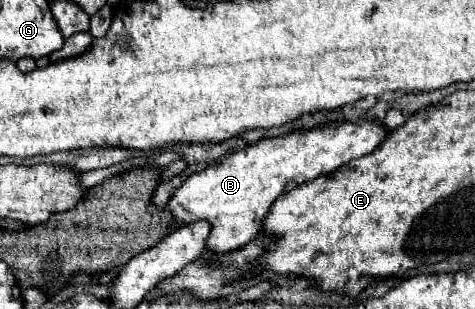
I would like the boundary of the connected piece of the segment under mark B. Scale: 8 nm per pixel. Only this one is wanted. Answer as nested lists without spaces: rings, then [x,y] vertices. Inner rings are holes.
[[[355,121],[355,123],[339,123],[337,127],[321,127],[321,129],[309,129],[309,131],[295,131],[279,137],[267,137],[251,143],[249,147],[235,151],[221,159],[215,165],[209,165],[205,171],[193,173],[185,185],[181,185],[171,201],[169,201],[169,211],[175,215],[177,221],[189,223],[189,221],[199,221],[205,219],[211,223],[211,233],[207,239],[207,249],[213,253],[229,253],[235,249],[245,247],[249,241],[253,241],[261,231],[263,231],[263,221],[273,207],[273,201],[277,197],[289,193],[295,189],[295,185],[303,185],[319,175],[327,175],[337,171],[341,165],[345,165],[351,159],[365,157],[385,141],[387,129],[379,121]]]

